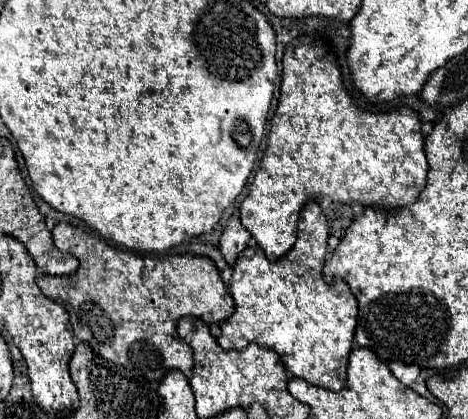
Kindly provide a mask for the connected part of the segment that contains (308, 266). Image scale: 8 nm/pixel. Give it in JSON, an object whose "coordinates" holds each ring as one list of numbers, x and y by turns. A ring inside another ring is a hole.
{"coordinates":[[308,201,306,207,300,211,298,219,298,239,292,245,292,249,278,261,264,259,262,249,246,247,234,267,232,267,232,281,230,281,230,293,234,297,236,309,234,313,220,325,220,337,218,343,224,349,242,349,248,343,256,341,264,347,274,349,284,367,300,379,306,379,312,385,326,387,330,391,338,391,344,387,346,381,346,367,348,367,348,355,354,341,354,329,356,329,356,317,358,317,358,303,348,285,342,279,334,279,332,283,326,283,322,277,322,265,324,255,328,247,328,225,326,217,318,205,318,201]]}

